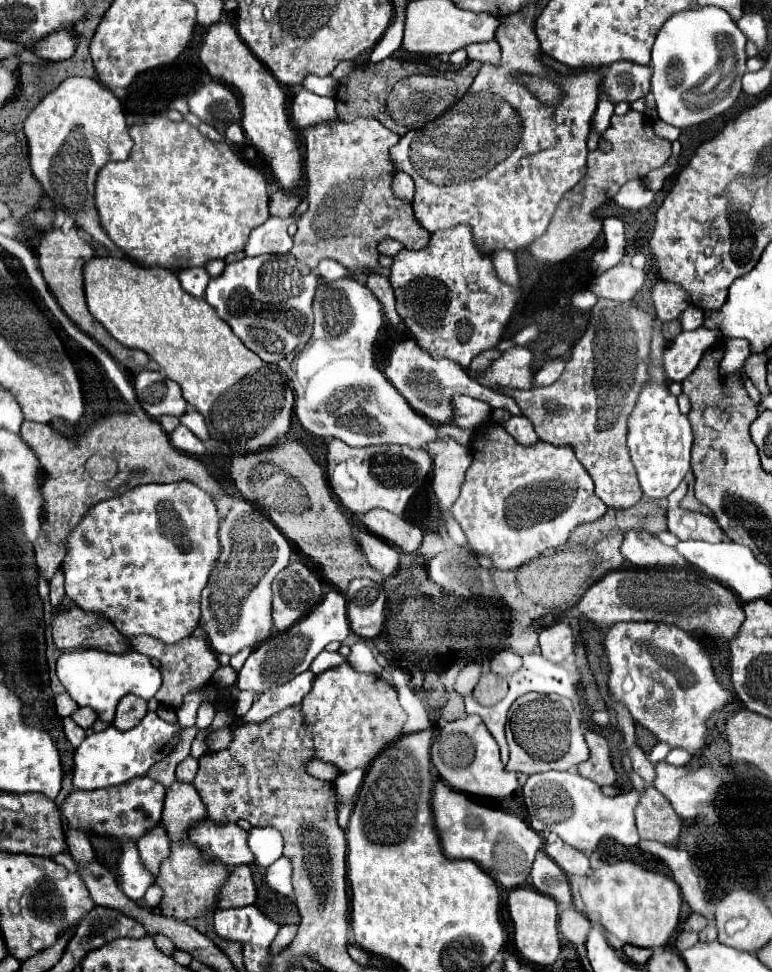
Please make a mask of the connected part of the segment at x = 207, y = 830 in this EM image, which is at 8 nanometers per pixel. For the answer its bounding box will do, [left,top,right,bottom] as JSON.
[189,819,255,867]

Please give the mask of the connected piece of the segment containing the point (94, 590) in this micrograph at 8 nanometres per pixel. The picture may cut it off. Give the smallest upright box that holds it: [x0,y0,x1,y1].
[63,481,219,645]

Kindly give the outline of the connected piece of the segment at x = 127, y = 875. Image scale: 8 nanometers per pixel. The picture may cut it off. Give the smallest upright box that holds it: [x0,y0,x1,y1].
[117,843,153,901]

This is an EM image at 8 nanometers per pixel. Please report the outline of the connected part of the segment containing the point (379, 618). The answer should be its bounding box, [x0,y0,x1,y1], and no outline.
[345,579,385,639]

